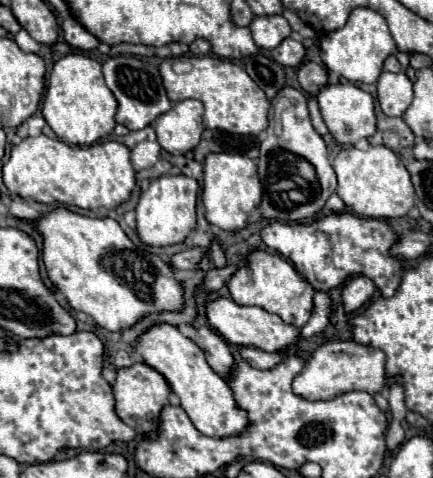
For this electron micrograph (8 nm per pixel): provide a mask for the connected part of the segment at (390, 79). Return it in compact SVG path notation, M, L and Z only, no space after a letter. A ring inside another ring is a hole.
M404 72L380 74L378 102L386 116L402 116L406 108L412 104L412 96L414 96L414 86Z

